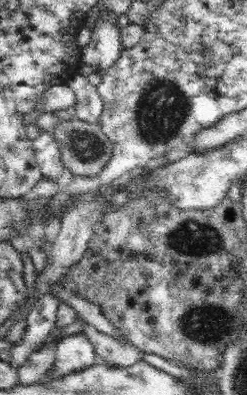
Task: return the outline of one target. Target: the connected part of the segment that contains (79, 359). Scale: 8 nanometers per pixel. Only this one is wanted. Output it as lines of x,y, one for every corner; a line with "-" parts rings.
82,331
65,337
58,345
54,376
89,367
96,363
94,359
94,347

